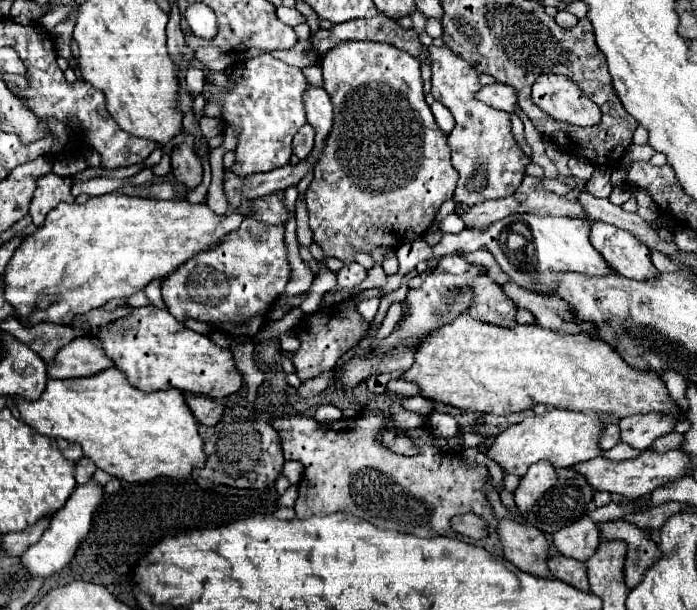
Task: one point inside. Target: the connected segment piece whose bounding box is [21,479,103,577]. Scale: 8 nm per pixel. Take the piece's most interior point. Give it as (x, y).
(68, 528)

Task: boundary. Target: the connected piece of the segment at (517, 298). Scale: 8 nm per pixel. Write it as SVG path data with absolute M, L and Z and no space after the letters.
M513 281L503 285L503 291L511 301L515 301L517 307L529 309L543 329L559 331L561 335L591 333L591 323L575 323L571 307L567 307L567 303L563 303L563 299L559 299L557 295L539 295L533 291L523 291Z

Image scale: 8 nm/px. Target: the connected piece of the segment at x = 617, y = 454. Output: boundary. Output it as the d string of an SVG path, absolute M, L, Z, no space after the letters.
M617 443L611 451L605 451L603 455L605 455L605 457L611 457L611 459L631 459L631 457L635 459L635 457L641 455L641 451L629 447L627 443Z

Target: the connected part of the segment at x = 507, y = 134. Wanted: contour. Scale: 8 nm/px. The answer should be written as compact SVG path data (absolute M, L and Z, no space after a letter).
M431 45L427 51L431 57L433 71L431 93L455 117L455 127L447 135L451 161L459 173L459 181L453 193L455 203L471 207L475 203L513 195L519 183L523 181L525 169L531 163L531 159L519 149L519 145L513 139L511 115L505 111L497 111L475 99L475 93L483 87L479 83L479 73L459 55L455 55L447 45L441 47Z

